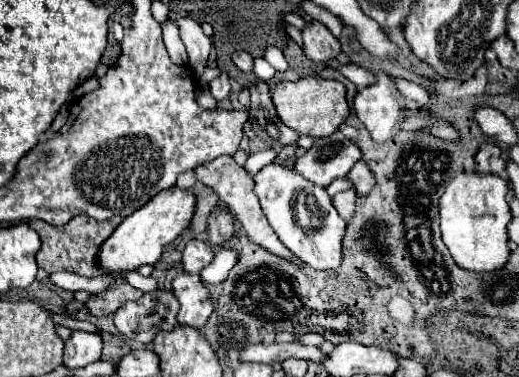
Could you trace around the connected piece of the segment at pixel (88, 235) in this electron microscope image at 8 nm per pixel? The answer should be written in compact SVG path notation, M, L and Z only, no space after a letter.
M78 215L62 227L52 227L40 219L28 221L28 225L42 239L42 247L36 253L38 267L44 269L46 273L50 273L50 267L60 267L62 271L70 271L70 273L76 273L82 277L96 277L96 269L100 269L100 263L96 263L96 255L100 251L100 245L114 233L114 229L120 225L120 221L122 221L120 215L106 219L106 221L96 221L88 215Z

